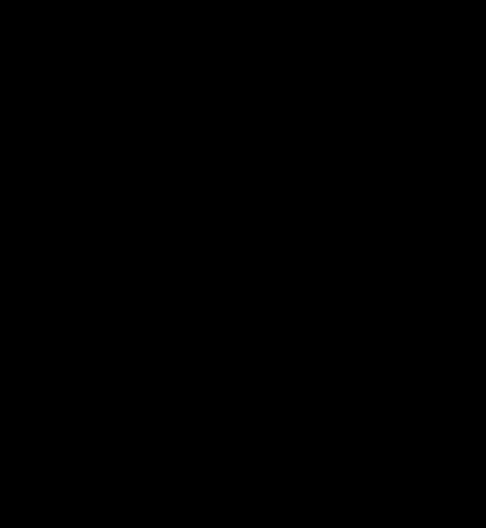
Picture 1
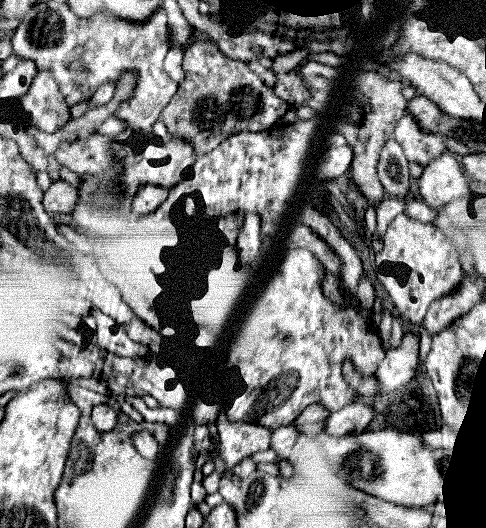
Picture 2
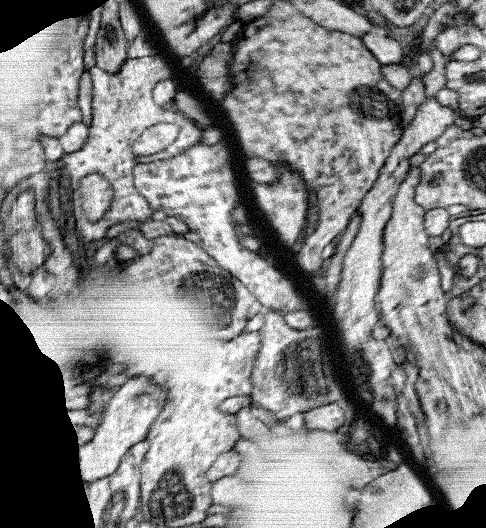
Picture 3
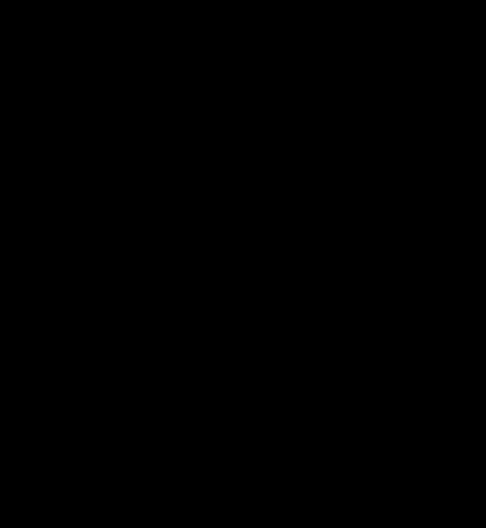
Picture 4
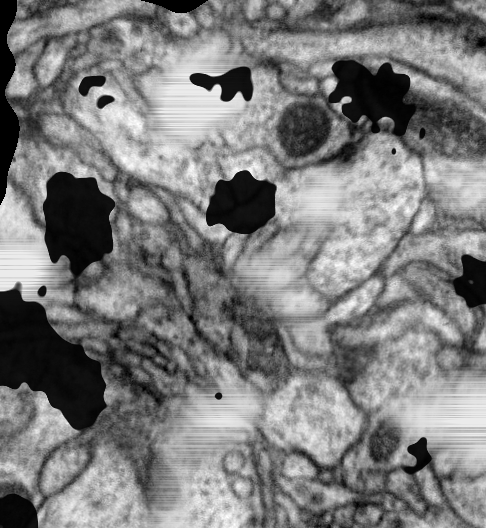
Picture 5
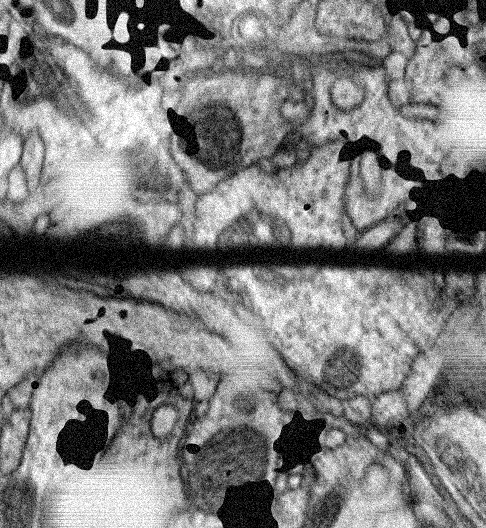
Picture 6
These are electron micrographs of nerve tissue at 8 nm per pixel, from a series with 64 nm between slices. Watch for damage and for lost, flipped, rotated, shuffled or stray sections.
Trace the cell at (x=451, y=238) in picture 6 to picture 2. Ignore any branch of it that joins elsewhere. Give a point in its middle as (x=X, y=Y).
(x=393, y=169)

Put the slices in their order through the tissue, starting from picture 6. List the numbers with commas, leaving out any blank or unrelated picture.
6, 3, 2, 5

